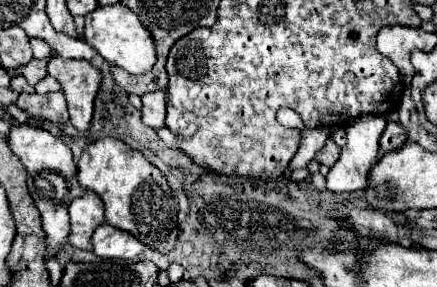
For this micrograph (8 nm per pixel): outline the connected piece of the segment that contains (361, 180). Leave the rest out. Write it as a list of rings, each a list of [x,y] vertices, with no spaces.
[[[383,115],[377,117],[357,117],[357,121],[351,121],[345,127],[347,133],[347,145],[341,149],[341,157],[331,165],[327,173],[327,189],[333,193],[345,193],[345,191],[359,191],[367,187],[367,171],[371,163],[377,157],[379,151],[379,137],[385,129],[387,119]]]

